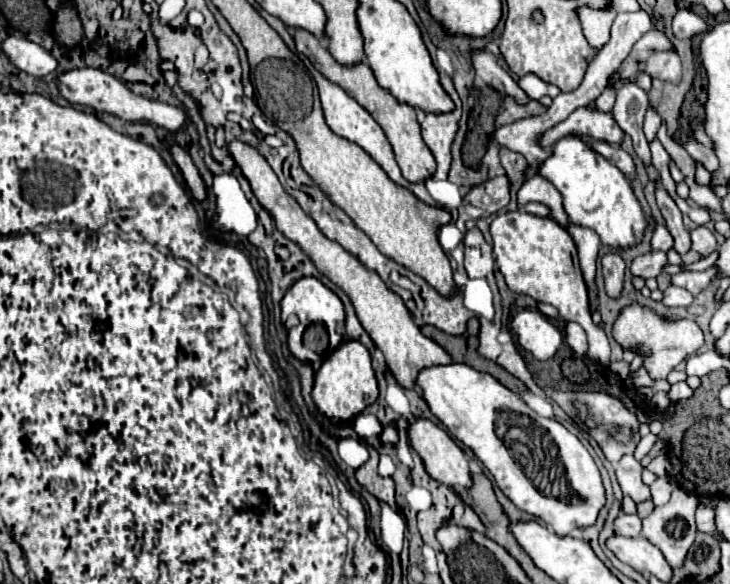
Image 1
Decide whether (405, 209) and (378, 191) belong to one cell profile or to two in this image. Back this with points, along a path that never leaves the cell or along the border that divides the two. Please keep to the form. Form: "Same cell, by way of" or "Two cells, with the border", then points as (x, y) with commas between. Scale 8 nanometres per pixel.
Same cell, by way of (392, 199)

